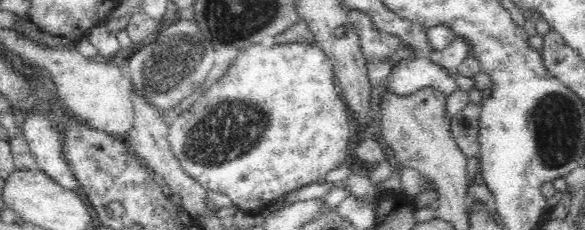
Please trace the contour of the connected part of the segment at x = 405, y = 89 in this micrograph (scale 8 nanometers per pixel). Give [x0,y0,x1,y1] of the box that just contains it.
[386,54,458,97]

